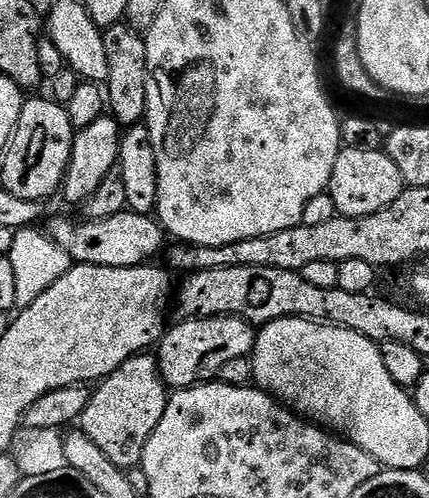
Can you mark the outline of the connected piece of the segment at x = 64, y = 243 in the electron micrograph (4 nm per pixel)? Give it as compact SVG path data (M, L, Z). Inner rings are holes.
M127 210L114 214L105 220L89 220L81 219L81 224L76 220L67 220L64 216L56 216L46 225L46 231L52 237L52 241L58 246L62 246L62 250L66 250L66 254L70 254L70 258L77 264L89 264L90 266L110 266L111 268L139 268L145 262L152 262L156 255L164 246L166 241L166 233L160 227L160 221L152 216L143 216L137 212L129 212Z

